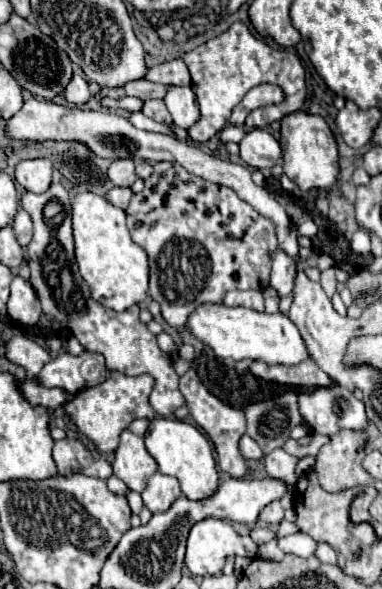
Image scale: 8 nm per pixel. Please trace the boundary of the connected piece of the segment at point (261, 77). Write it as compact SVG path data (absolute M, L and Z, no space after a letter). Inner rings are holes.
M236 21L226 33L192 49L188 53L188 69L192 73L192 89L200 105L200 119L188 129L188 137L194 143L206 143L208 139L212 139L228 123L232 109L256 85L272 83L284 91L284 101L280 101L278 105L264 107L270 117L270 123L280 121L286 113L300 109L306 99L304 69L300 65L300 59L290 51L278 51L268 47L264 41L256 39L242 21Z

